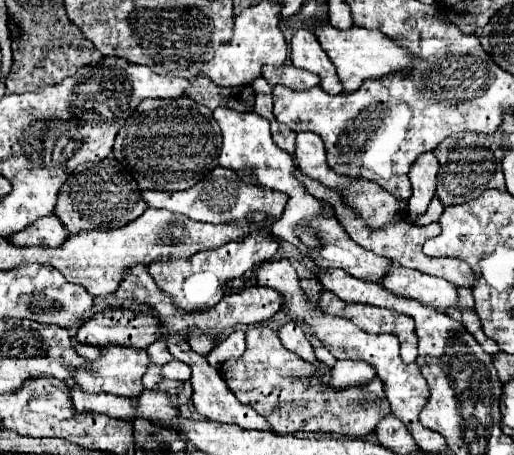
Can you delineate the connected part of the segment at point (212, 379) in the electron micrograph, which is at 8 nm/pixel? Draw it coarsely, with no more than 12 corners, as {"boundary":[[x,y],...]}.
{"boundary":[[179,333],[167,345],[193,371],[193,407],[209,421],[271,431]]}

